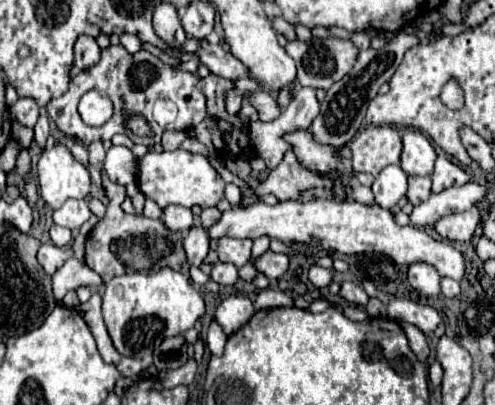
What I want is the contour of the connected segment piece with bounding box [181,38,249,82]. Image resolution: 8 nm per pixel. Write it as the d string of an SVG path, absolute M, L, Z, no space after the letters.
M189 38L181 50L189 50L195 52L201 62L217 76L227 78L231 82L239 80L239 78L249 78L249 70L245 68L245 64L241 60L237 60L231 52L225 52L219 44L211 44L207 40L195 40Z

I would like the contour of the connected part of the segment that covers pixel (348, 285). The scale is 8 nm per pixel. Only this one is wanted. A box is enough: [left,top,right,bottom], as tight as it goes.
[341,282,369,306]

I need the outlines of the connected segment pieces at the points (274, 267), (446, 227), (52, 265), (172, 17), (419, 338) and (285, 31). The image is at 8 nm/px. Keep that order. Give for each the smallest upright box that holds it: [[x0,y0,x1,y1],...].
[[255,252,289,278],[435,206,479,242],[37,244,67,272],[153,4,181,46],[405,324,429,362],[273,18,297,40]]

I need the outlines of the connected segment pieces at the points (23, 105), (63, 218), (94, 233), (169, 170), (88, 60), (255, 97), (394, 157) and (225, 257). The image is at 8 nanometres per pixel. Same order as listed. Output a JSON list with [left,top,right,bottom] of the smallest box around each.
[[11,98,39,128],[53,200,91,230],[85,168,185,284],[139,148,223,208],[75,36,99,70],[250,90,281,120],[349,126,401,176],[217,236,253,268]]

